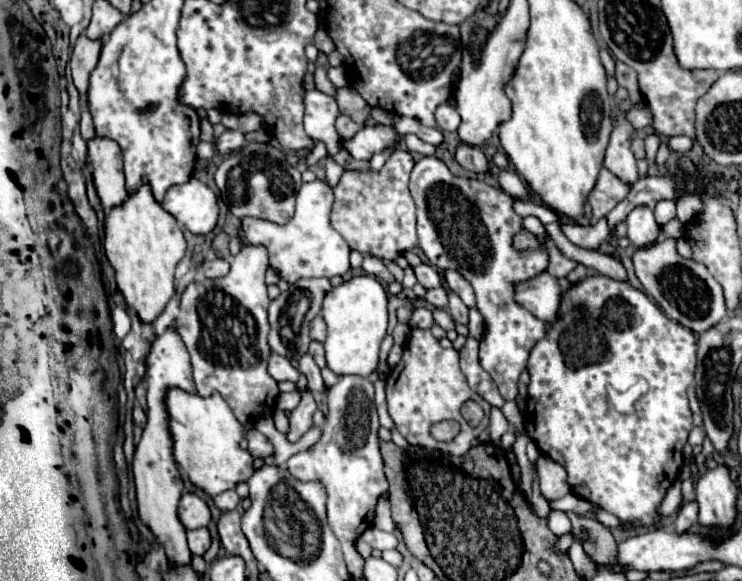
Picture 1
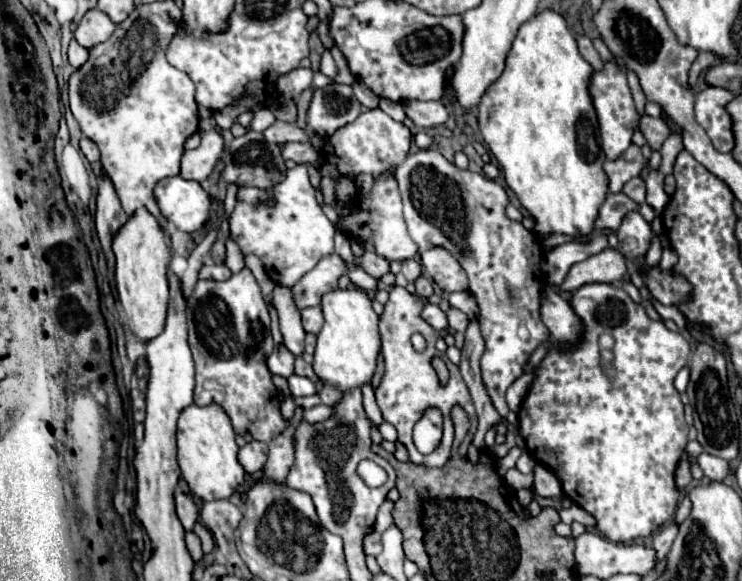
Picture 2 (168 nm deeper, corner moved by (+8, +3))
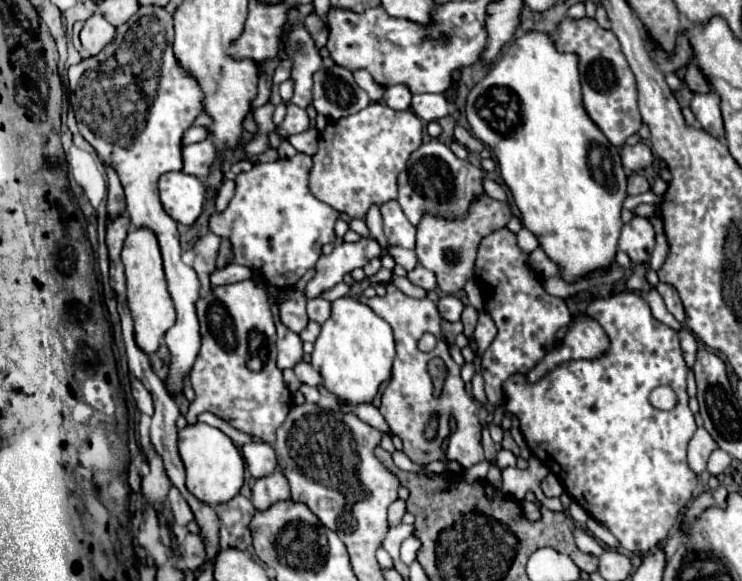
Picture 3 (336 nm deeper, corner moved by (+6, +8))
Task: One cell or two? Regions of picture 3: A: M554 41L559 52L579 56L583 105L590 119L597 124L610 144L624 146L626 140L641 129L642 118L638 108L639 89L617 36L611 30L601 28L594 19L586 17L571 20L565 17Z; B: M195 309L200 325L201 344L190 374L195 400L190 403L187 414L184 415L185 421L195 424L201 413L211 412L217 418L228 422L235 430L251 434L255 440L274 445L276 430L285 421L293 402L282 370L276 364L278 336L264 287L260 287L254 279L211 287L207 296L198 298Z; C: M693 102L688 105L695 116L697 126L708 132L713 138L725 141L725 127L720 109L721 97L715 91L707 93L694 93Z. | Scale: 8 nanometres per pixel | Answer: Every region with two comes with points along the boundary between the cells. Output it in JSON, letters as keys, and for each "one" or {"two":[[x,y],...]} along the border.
{"A":"one","B":"one","C":"one"}

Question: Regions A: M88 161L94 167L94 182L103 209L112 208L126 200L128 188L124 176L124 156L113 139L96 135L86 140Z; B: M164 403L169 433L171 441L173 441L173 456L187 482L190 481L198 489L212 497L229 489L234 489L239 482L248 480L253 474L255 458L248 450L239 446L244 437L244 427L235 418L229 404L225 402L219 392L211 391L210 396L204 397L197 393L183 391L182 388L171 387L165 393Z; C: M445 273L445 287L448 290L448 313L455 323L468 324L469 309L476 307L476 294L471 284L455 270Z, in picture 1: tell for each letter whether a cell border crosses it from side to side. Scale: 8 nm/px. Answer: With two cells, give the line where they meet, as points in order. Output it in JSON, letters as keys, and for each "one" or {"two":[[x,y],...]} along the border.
{"A":"one","B":"one","C":{"two":[[448,290],[451,290],[470,308]]}}

